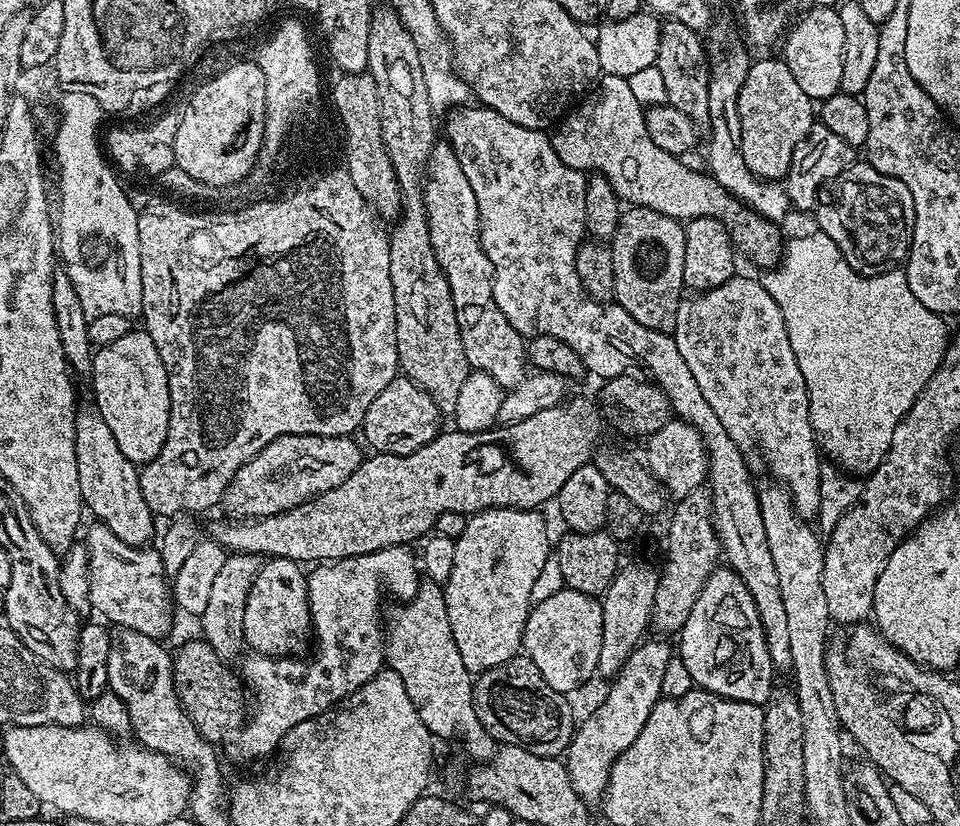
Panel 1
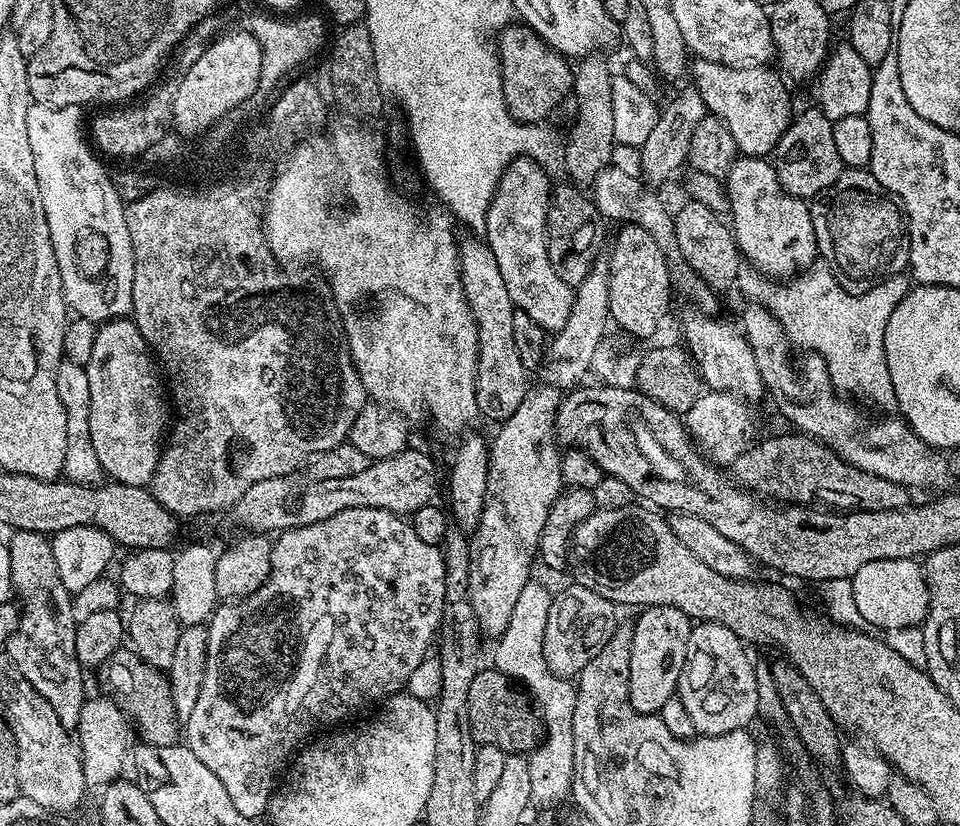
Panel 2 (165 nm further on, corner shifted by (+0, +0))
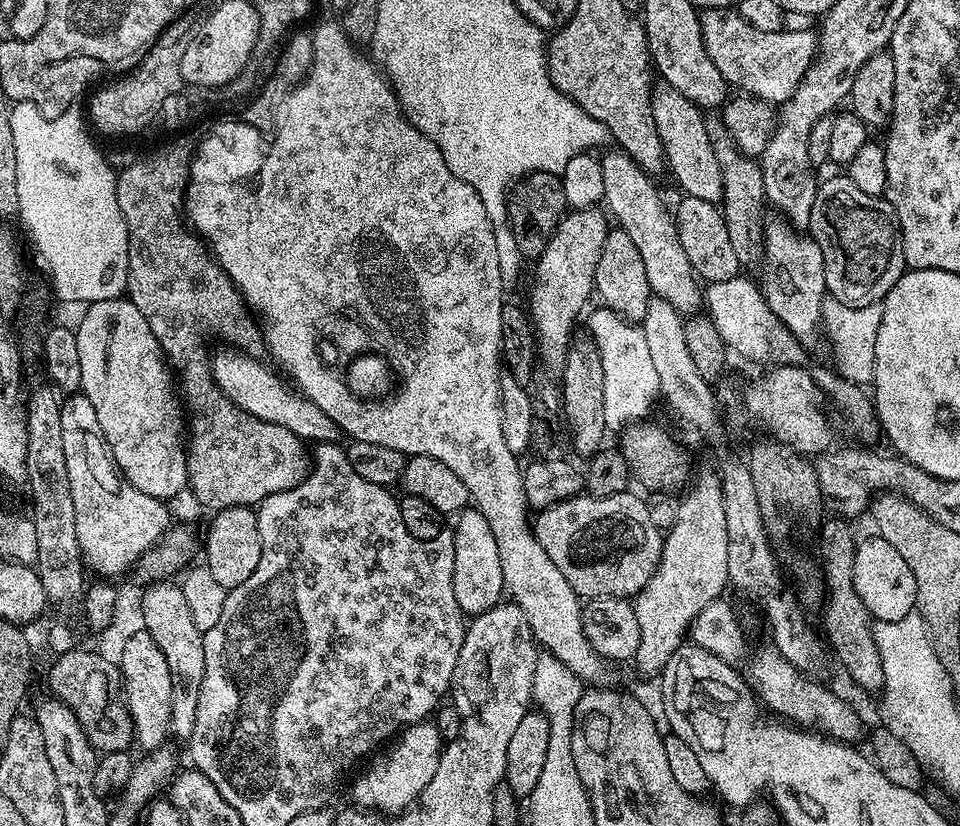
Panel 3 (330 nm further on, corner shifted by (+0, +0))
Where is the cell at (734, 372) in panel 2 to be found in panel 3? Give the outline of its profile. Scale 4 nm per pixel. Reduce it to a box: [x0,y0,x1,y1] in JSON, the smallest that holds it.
[599,150,702,314]

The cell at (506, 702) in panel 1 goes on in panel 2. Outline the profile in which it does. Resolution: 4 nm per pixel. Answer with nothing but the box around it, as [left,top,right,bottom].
[470,674,542,754]

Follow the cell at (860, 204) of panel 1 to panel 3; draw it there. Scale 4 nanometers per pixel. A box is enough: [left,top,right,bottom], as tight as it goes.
[807,174,906,306]

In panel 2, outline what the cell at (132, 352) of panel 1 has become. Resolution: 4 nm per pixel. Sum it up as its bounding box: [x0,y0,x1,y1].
[86,318,170,488]

